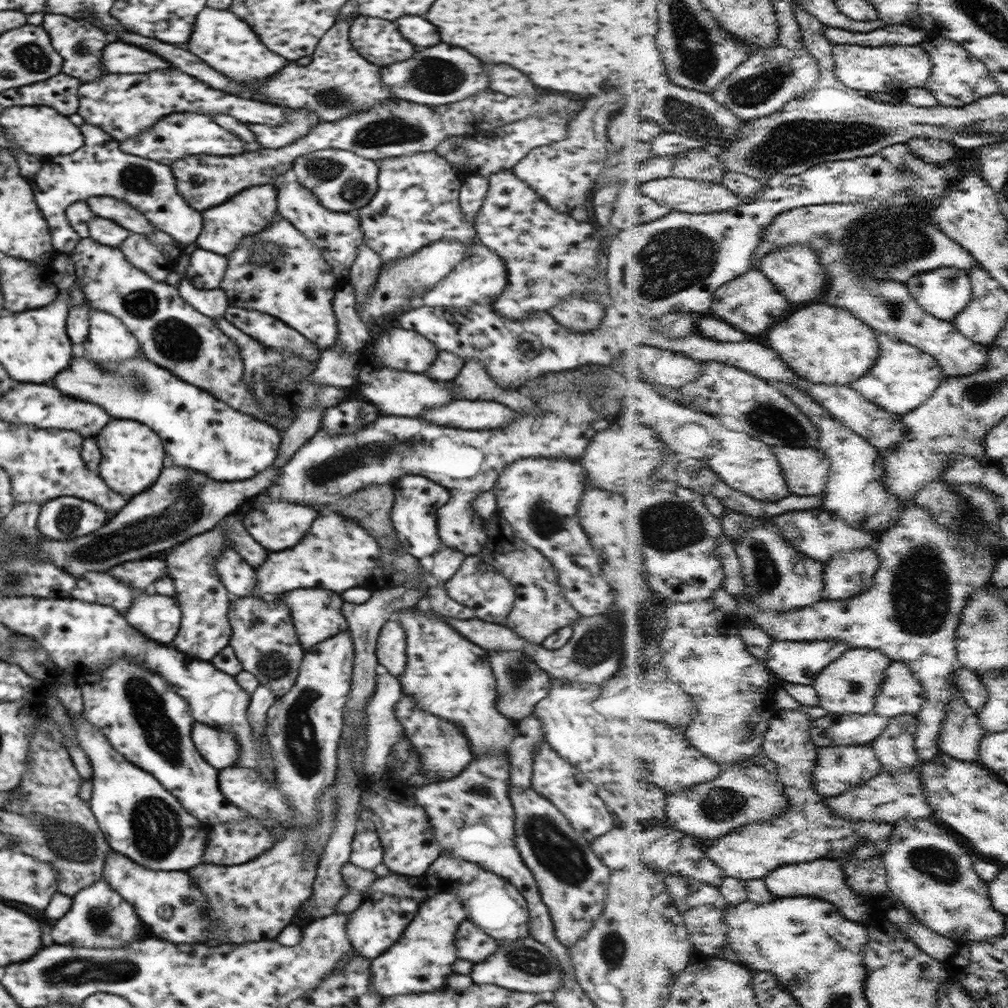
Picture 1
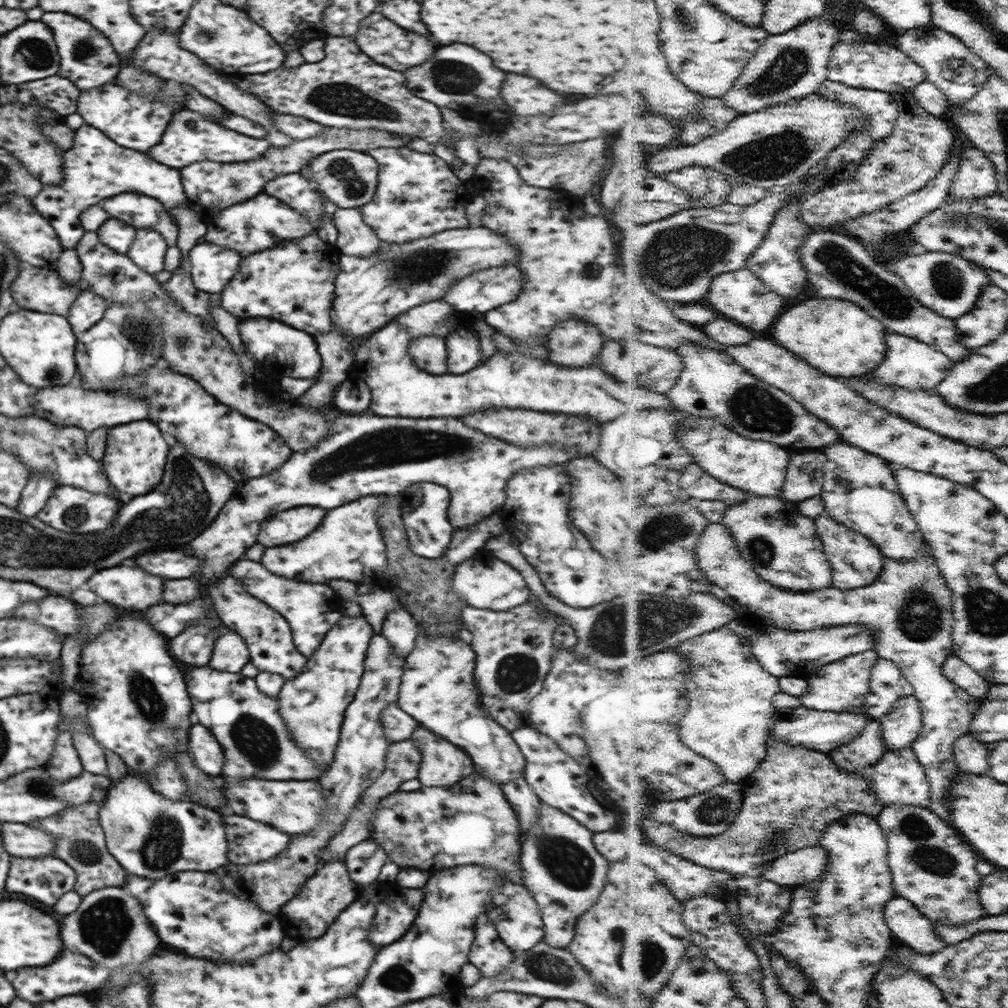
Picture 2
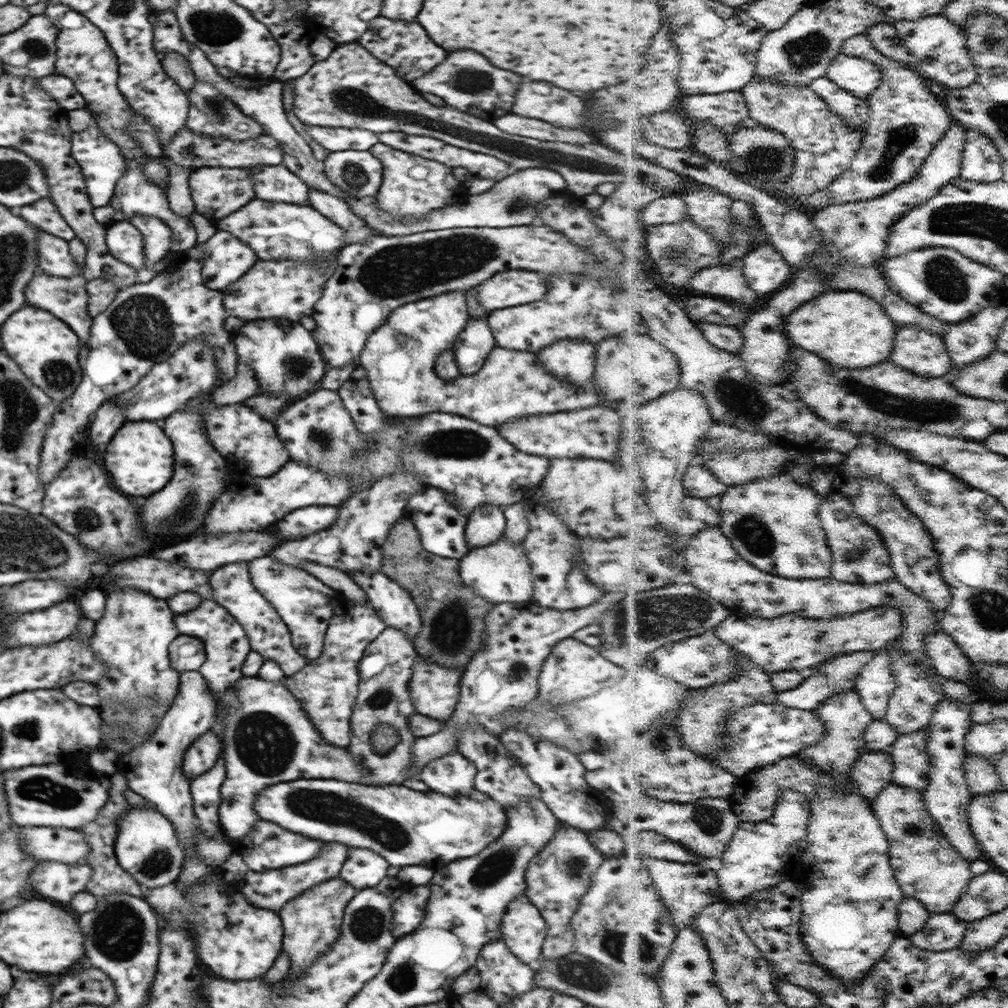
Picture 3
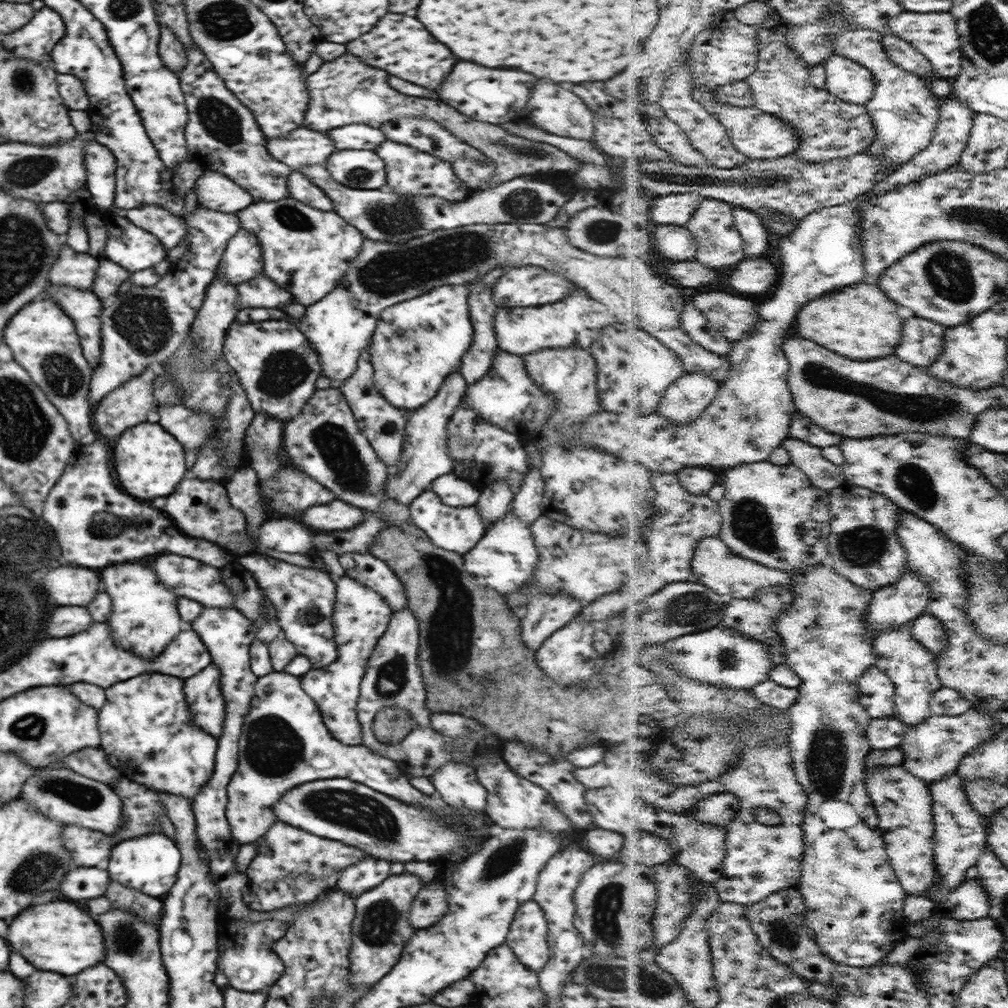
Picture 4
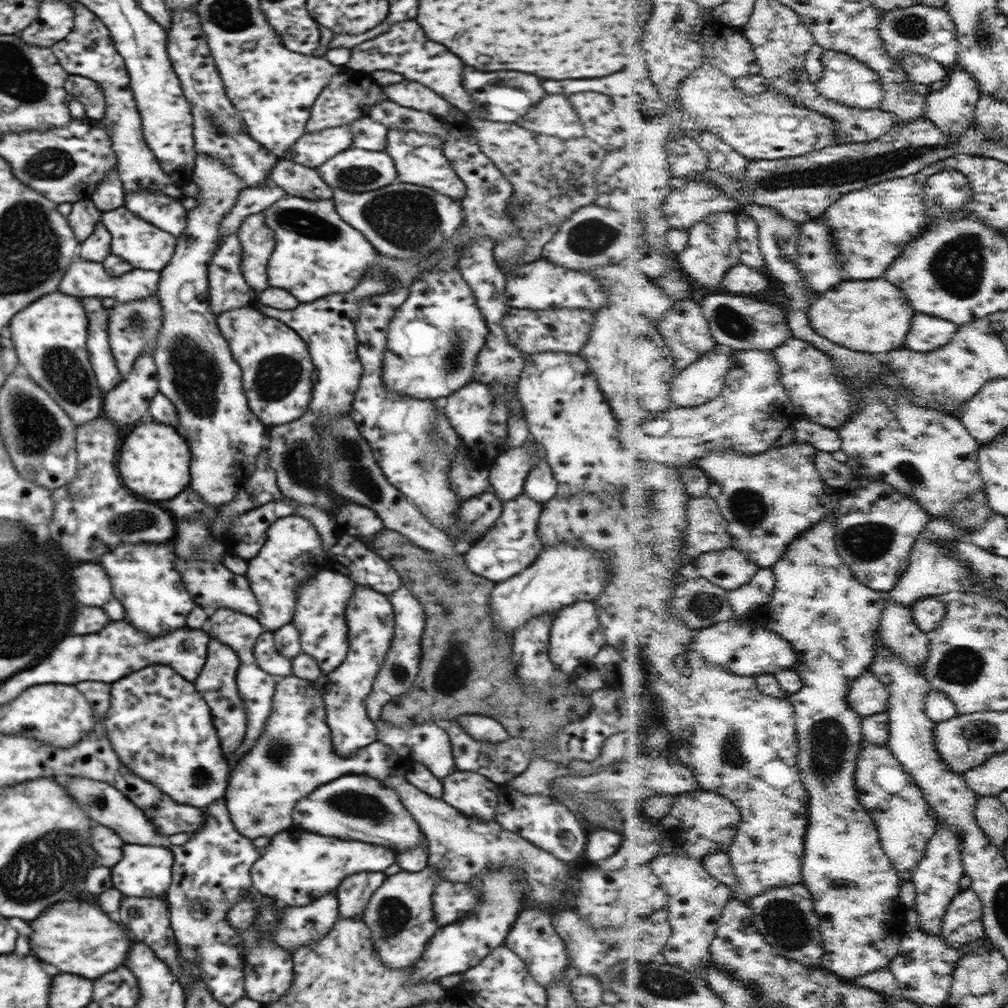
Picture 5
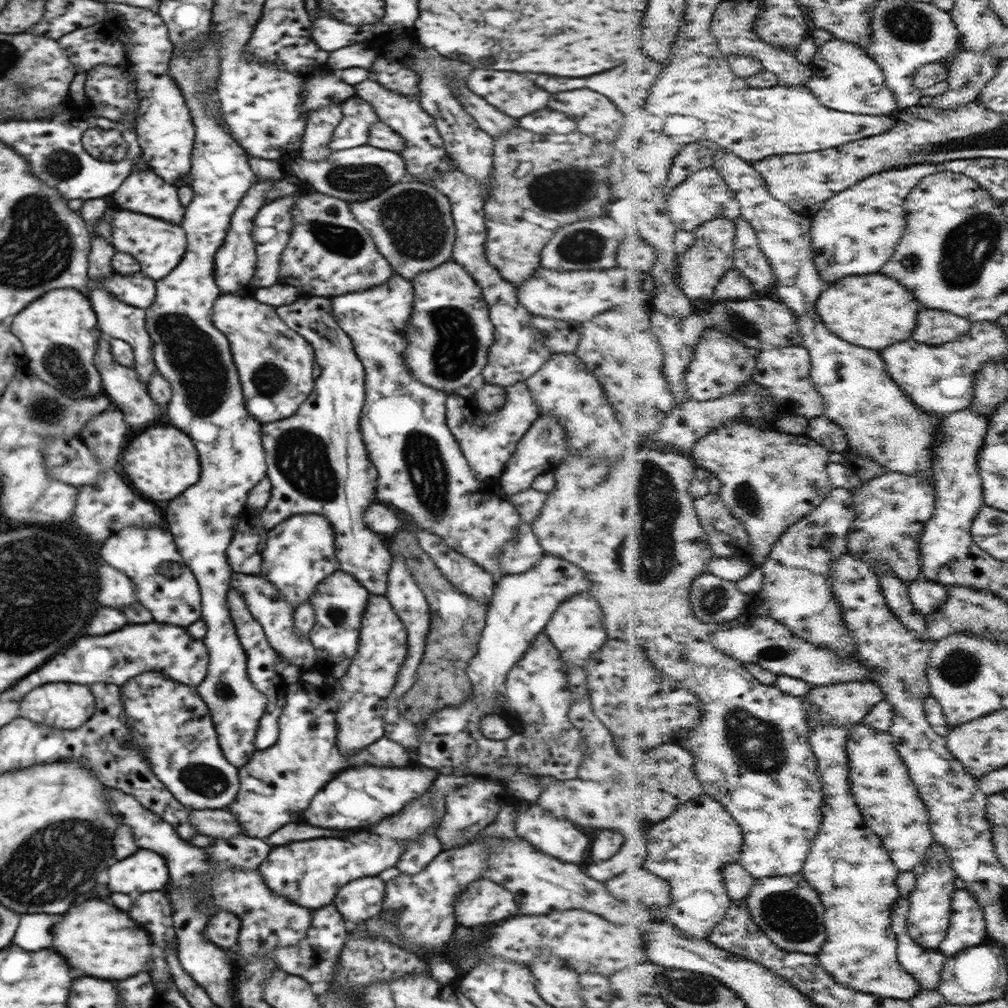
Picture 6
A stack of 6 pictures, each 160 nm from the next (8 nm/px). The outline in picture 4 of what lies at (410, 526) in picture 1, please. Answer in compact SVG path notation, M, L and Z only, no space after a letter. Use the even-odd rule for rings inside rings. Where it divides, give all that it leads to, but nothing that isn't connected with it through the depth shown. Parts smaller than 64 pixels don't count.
M434 491L422 492L422 495L419 495L409 506L412 524L421 528L437 548L446 551L465 555L482 540L489 529L483 523L480 517L482 512L478 511L476 504L468 507L450 507L444 505Z

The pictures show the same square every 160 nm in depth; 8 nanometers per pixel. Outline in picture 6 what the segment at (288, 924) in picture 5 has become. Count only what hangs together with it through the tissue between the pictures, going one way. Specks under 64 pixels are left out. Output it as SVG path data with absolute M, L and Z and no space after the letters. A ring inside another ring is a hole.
M330 904L313 909L306 936L303 936L296 944L276 948L276 965L282 971L298 976L310 984L324 981L330 983L334 978L333 968L338 964L338 953L342 952L347 935L346 922L336 905Z

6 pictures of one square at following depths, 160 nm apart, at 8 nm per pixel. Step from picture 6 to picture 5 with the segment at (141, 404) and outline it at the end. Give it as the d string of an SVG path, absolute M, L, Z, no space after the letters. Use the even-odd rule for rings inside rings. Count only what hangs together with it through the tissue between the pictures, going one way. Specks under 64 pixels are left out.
M81 297L80 299L88 319L86 344L89 361L95 372L97 385L105 394L123 380L108 340L109 309L102 305L101 298Z

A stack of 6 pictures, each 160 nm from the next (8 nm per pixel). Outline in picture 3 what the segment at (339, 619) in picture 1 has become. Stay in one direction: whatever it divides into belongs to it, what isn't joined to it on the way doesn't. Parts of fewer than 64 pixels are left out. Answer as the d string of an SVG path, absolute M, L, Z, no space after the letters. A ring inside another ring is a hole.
M273 556L256 557L248 564L254 588L272 604L278 616L287 624L293 647L308 662L315 661L322 654L326 631L335 608L340 606L341 595L309 572L275 560Z

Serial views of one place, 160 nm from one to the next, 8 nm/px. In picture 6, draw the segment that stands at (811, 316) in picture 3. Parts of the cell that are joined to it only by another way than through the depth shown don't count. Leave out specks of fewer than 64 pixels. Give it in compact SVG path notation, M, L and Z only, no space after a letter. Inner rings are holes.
M882 272L866 276L851 275L837 280L836 284L833 283L828 288L830 290L824 292L822 300L818 302L818 312L822 312L821 315L826 320L826 324L830 324L830 328L834 328L834 332L838 332L838 336L842 336L844 340L850 340L852 344L862 344L866 348L884 350L896 342L904 342L914 336L914 330L918 328L922 304L918 302L914 292L910 292L904 284L900 284L900 280L886 276Z

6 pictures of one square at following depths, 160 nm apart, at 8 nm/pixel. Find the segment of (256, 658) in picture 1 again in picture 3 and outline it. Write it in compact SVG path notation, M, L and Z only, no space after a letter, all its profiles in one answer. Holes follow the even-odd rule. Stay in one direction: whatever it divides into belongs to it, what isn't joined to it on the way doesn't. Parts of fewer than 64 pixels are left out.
M245 560L230 562L230 564L215 569L209 578L209 584L212 588L211 598L239 621L249 638L251 650L258 651L264 661L276 662L286 677L296 674L307 665L308 660L293 647L287 624L278 616L272 604L269 604L264 596L254 588L248 562Z

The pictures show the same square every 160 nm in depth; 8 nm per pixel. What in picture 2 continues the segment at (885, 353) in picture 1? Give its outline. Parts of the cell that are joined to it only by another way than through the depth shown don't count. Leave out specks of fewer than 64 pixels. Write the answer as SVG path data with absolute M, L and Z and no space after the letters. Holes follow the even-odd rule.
M896 331L888 332L889 351L884 363L876 369L877 380L889 386L901 386L910 390L932 390L945 382L956 362L938 347L918 340L917 337L906 336Z

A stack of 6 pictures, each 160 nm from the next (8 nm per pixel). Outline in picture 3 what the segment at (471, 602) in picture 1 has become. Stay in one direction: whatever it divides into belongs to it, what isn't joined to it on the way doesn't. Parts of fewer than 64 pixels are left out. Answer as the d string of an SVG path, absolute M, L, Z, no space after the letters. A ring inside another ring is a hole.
M501 537L493 544L470 549L459 561L461 581L475 590L475 594L496 605L504 602L527 602L533 596L533 574L521 544Z

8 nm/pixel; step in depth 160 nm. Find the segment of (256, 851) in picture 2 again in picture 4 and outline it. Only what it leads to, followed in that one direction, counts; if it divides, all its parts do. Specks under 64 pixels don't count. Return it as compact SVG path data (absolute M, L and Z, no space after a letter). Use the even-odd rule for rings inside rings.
M276 821L254 844L257 853L245 874L256 884L273 883L289 876L304 874L312 875L315 879L325 879L334 871L340 872L343 868L370 857L370 854L360 848L310 834L280 821Z

